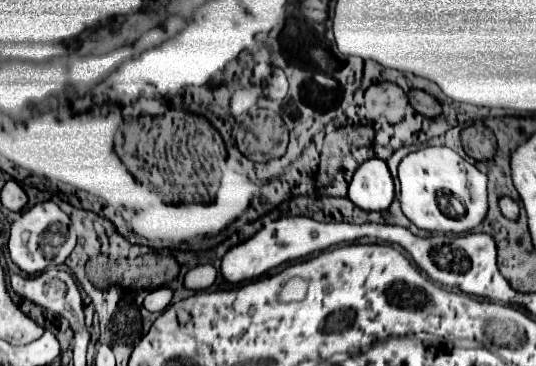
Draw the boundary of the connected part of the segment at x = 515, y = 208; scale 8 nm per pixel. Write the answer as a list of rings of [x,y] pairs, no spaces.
[[[505,196],[505,198],[499,200],[499,208],[501,208],[505,218],[509,218],[509,220],[517,220],[519,218],[519,204],[515,200]]]

